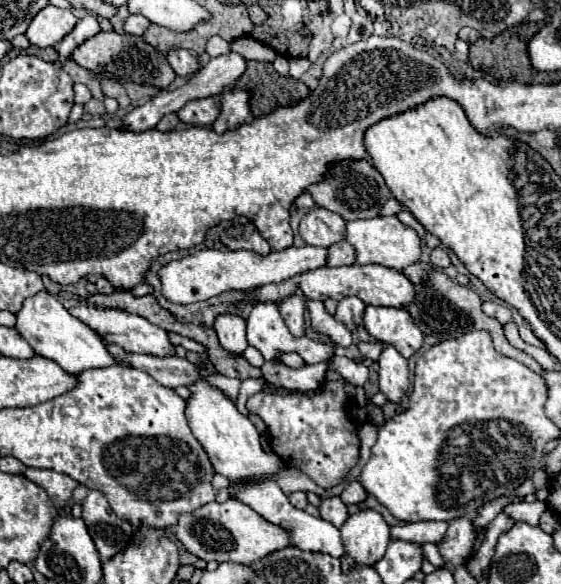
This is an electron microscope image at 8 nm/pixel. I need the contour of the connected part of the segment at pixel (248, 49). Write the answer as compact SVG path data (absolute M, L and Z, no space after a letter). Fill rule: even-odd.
M250 35L234 39L230 43L230 49L240 53L240 55L244 55L246 59L254 59L254 61L274 61L276 59L276 51L272 51L268 45L256 41Z

